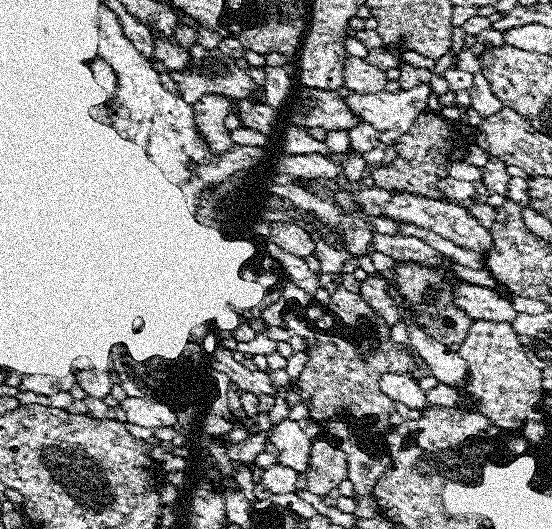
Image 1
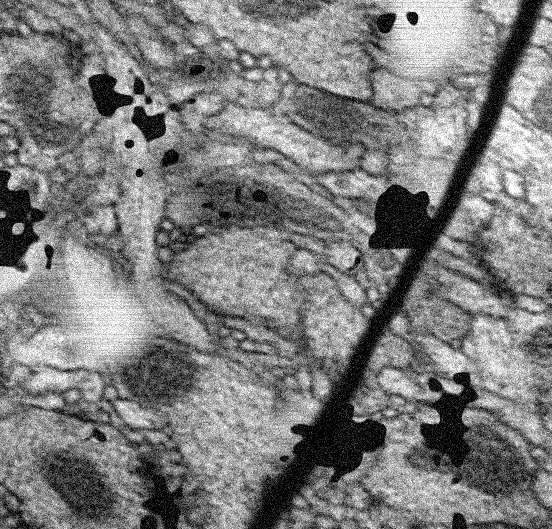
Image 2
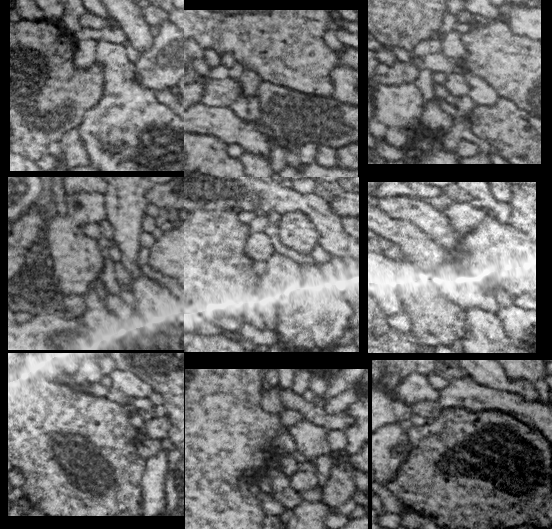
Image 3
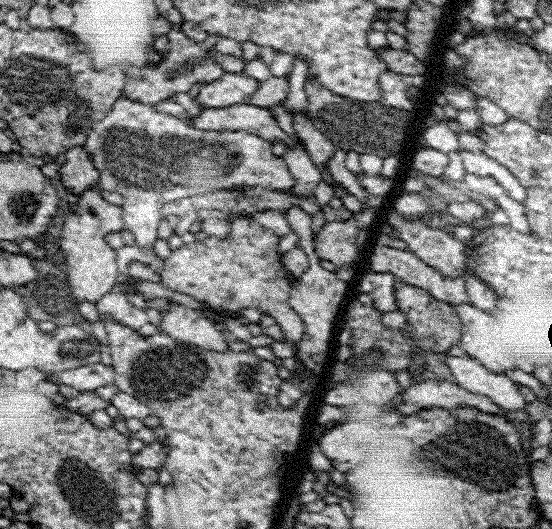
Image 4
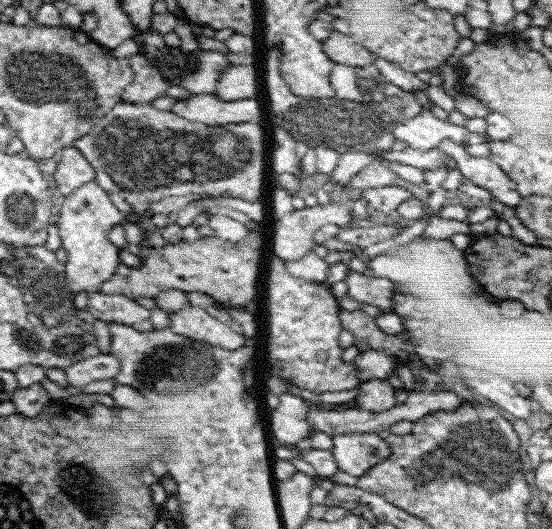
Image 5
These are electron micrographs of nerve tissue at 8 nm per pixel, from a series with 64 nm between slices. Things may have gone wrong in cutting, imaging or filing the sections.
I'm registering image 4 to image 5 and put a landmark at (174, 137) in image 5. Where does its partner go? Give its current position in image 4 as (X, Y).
(170, 141)

